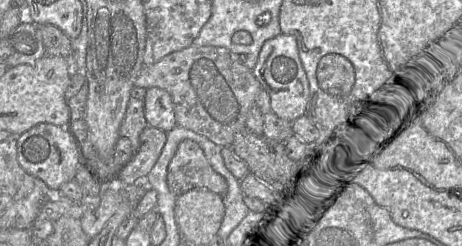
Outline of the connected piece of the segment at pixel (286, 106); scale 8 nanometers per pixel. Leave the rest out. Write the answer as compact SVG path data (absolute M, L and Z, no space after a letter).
M280 34L267 40L262 46L253 74L268 93L272 112L279 118L293 123L298 118L307 115L309 82L294 36Z

